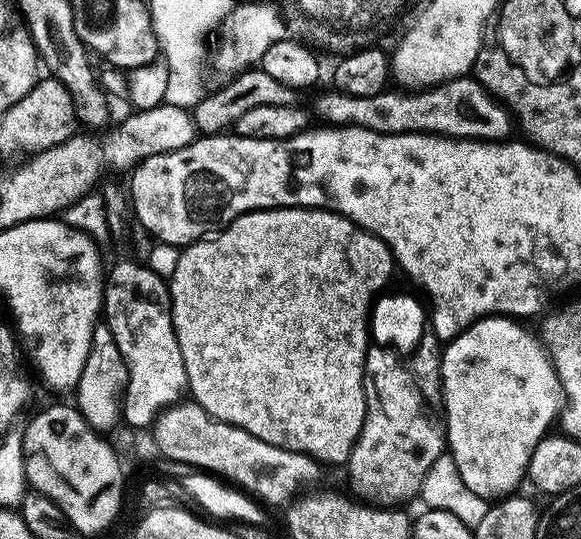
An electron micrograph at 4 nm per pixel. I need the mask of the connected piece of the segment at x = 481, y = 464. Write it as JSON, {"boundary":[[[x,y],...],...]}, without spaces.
{"boundary":[[[485,316],[483,320],[476,320],[467,330],[455,336],[453,340],[447,341],[443,345],[444,353],[440,356],[440,384],[444,387],[444,412],[446,417],[447,431],[447,451],[454,458],[454,466],[458,466],[458,474],[462,474],[462,482],[466,482],[466,486],[470,486],[470,490],[474,490],[474,494],[478,494],[484,500],[495,502],[503,497],[513,495],[517,491],[516,488],[520,483],[525,483],[528,475],[528,463],[534,454],[534,450],[540,445],[540,439],[549,435],[551,426],[559,417],[564,400],[564,389],[560,387],[560,379],[552,366],[552,360],[548,356],[548,351],[544,348],[543,343],[537,338],[537,335],[527,332],[523,328],[523,323],[517,322],[515,319],[506,316]]]}

